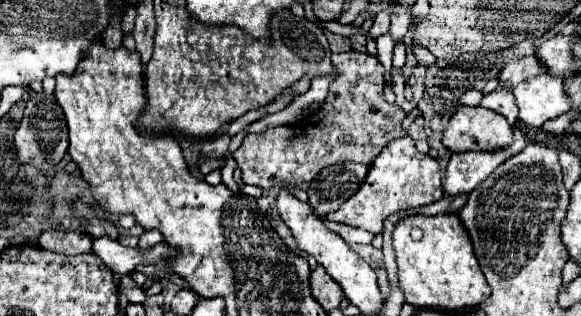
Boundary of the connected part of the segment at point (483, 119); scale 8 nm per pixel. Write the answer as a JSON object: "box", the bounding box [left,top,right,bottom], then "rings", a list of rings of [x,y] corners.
{"box":[443,106,513,154],"rings":[[[461,106],[449,118],[443,132],[443,146],[451,154],[493,152],[513,144],[513,126],[497,112]]]}

